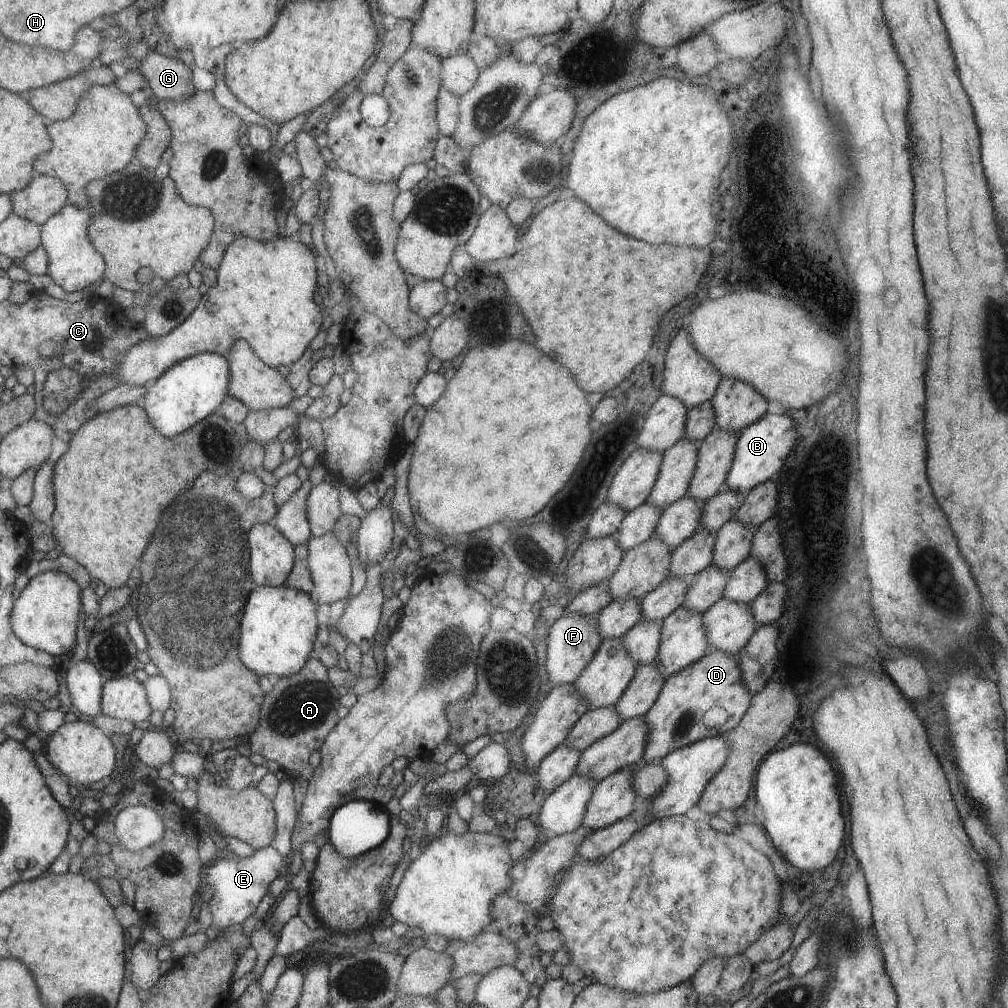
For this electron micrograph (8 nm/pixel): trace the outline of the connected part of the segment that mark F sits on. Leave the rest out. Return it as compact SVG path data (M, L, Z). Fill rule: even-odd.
M563 613L558 619L555 619L545 638L543 666L551 686L565 686L565 684L575 682L578 674L581 674L581 670L585 668L585 664L590 658L593 658L601 641L601 636L597 634L597 626L595 626L595 615L583 616L581 614L579 616L579 614Z

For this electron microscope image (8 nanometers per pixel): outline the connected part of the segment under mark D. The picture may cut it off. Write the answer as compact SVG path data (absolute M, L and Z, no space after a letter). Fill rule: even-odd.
M710 648L700 659L697 659L697 662L668 676L653 706L650 706L643 716L647 724L647 738L645 738L642 762L659 761L678 748L699 742L703 738L721 736L737 726L749 708L749 700L751 700L751 695L745 690L745 684L741 682L739 674L741 672L737 666L737 656L721 654L719 650ZM713 706L719 706L727 714L725 722L717 729L707 728L703 724L703 714Z

